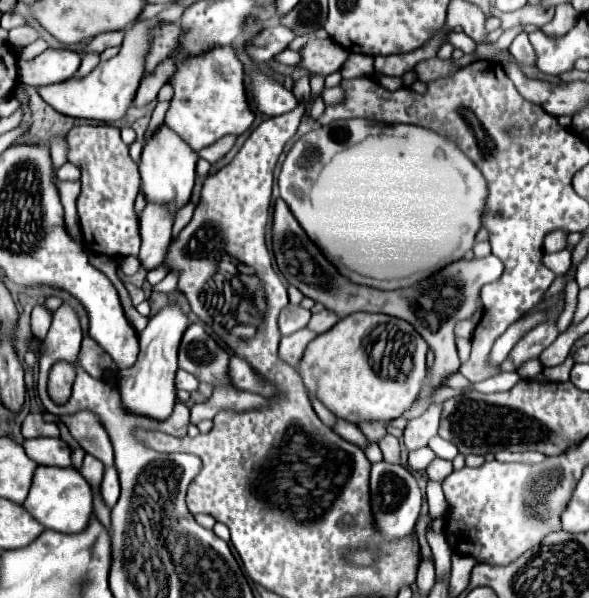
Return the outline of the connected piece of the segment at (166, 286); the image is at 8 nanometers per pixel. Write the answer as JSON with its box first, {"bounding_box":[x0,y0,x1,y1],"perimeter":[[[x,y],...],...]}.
{"bounding_box":[153,272,177,294],"perimeter":[[[169,272],[167,276],[161,282],[155,285],[153,292],[163,292],[163,294],[169,294],[177,288],[177,274],[175,272]]]}

